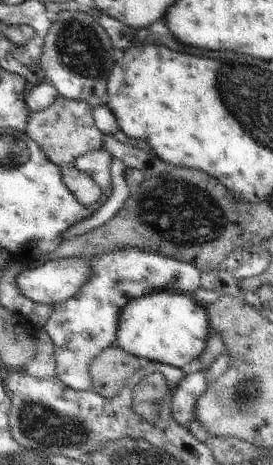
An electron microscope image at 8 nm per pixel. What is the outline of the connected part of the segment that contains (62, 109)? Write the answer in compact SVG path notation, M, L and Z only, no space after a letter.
M59 96L46 110L31 112L24 131L40 145L47 157L61 168L62 180L79 203L91 205L99 200L102 194L101 186L84 173L79 164L83 155L102 148L105 137L96 126L93 108L87 102Z

